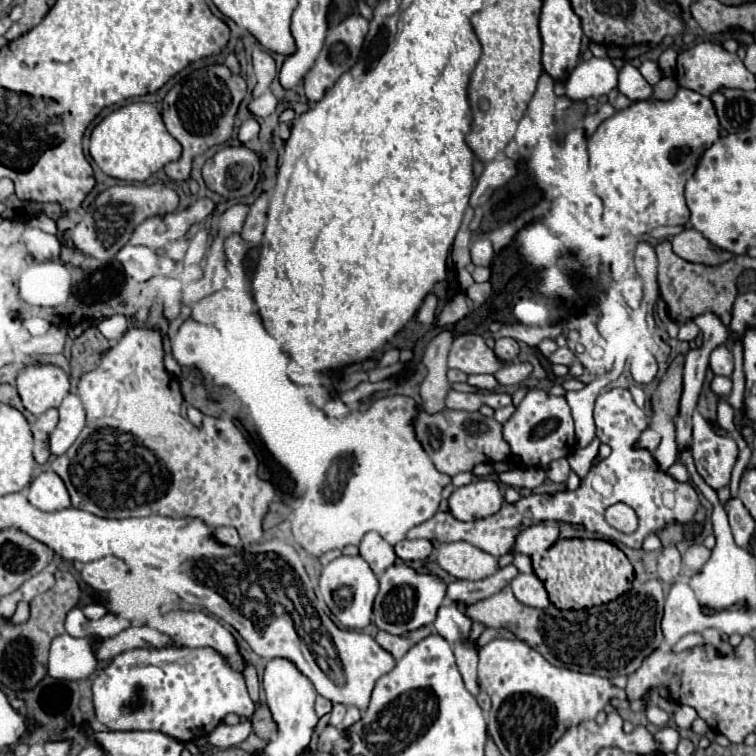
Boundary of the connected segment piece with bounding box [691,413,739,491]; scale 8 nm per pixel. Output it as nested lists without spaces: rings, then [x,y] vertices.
[[[699,413],[693,415],[693,443],[691,453],[697,467],[697,473],[705,479],[709,487],[715,491],[729,485],[731,469],[737,461],[737,443],[727,435],[717,435],[711,425],[703,421],[695,421],[701,417]]]

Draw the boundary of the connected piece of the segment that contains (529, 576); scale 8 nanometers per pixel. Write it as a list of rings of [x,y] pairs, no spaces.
[[[519,573],[511,581],[511,589],[523,605],[529,605],[535,609],[545,609],[549,605],[547,591],[545,591],[543,583],[537,579],[537,575],[533,575],[533,573]]]

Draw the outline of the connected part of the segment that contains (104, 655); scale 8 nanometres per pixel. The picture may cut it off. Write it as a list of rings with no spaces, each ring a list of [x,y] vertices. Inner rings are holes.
[[[149,625],[127,627],[117,637],[105,639],[97,645],[99,661],[109,661],[117,655],[103,671],[97,673],[93,681],[95,715],[109,731],[149,729],[161,731],[177,741],[187,743],[209,735],[229,713],[245,717],[253,715],[255,703],[247,693],[245,679],[237,671],[233,671],[215,649],[191,649],[169,645],[177,643],[169,635]],[[137,687],[143,689],[145,705],[133,711],[131,705],[137,701]]]

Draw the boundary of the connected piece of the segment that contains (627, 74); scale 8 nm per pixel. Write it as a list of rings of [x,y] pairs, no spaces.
[[[625,63],[619,71],[619,87],[617,87],[625,97],[629,97],[631,101],[643,101],[649,99],[653,89],[651,85],[643,79],[643,75],[639,73],[637,67],[633,67],[631,63]]]

